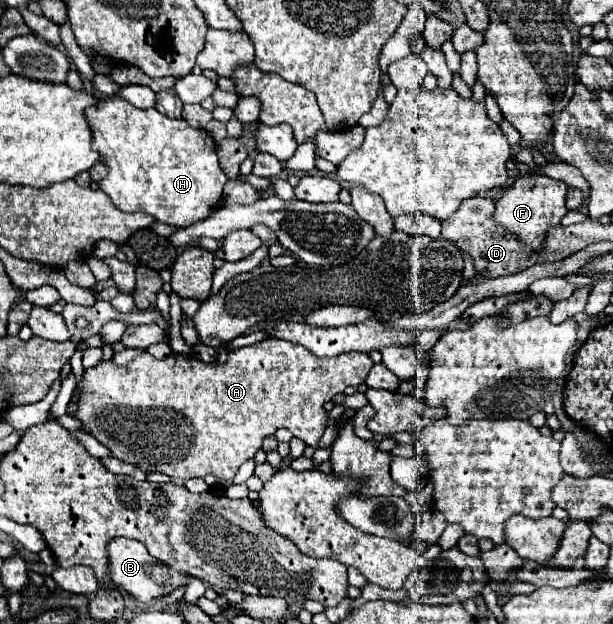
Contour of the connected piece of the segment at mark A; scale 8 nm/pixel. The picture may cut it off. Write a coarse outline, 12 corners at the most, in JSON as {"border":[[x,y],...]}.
{"border":[[264,339],[226,363],[102,361],[74,417],[112,457],[234,479],[316,447],[366,353]]}

